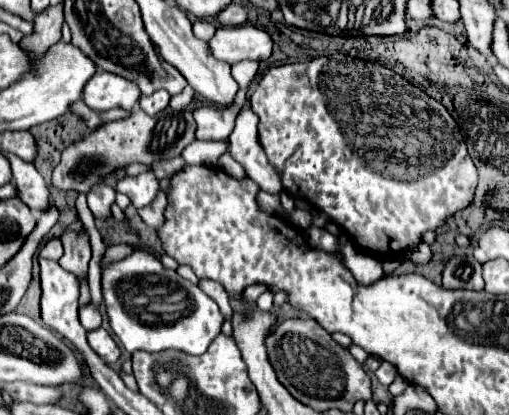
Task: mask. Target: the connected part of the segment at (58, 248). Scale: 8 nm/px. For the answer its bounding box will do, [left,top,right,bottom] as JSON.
[39,238,63,260]

